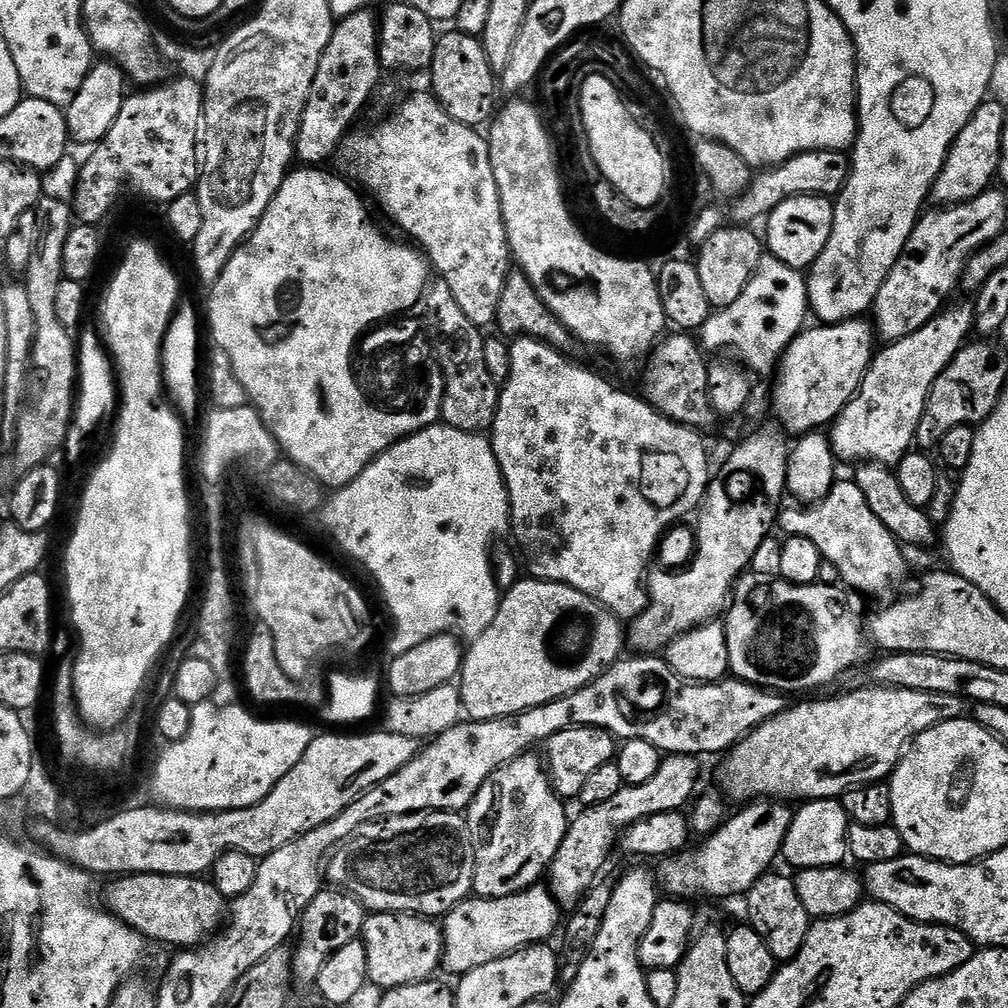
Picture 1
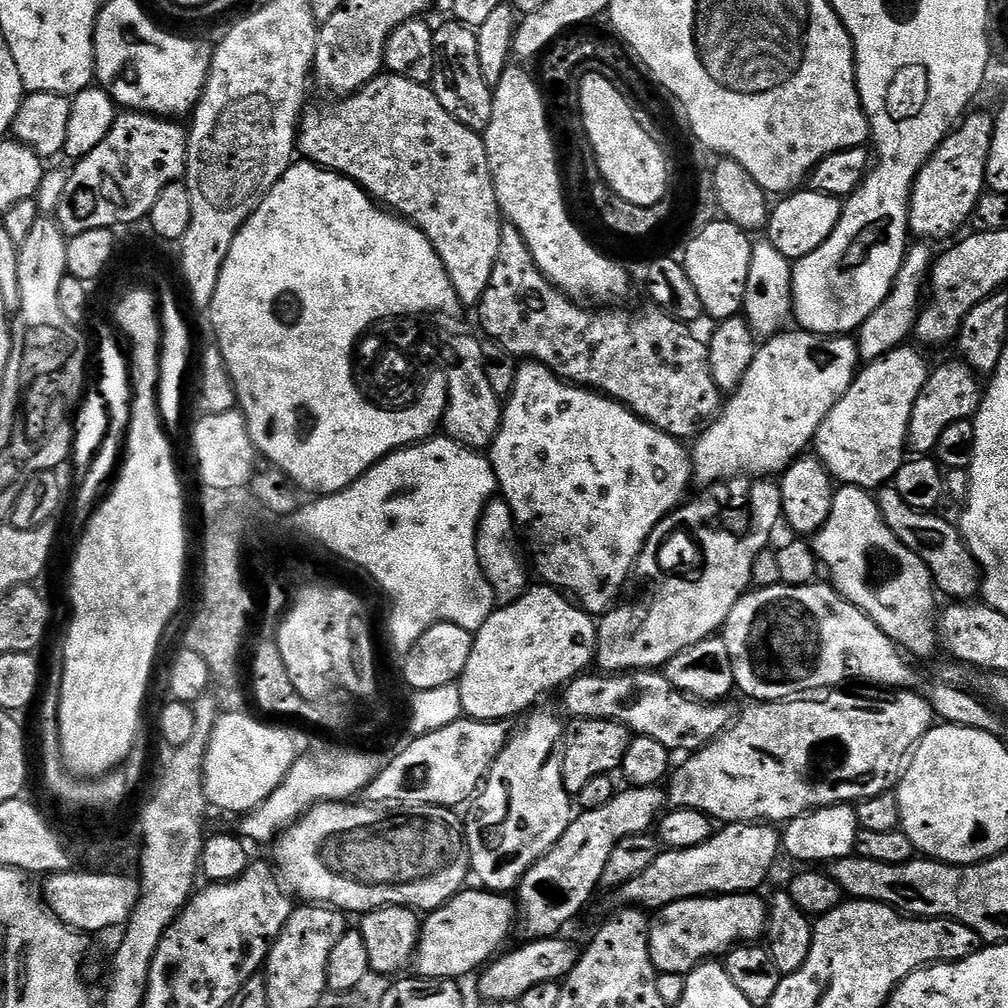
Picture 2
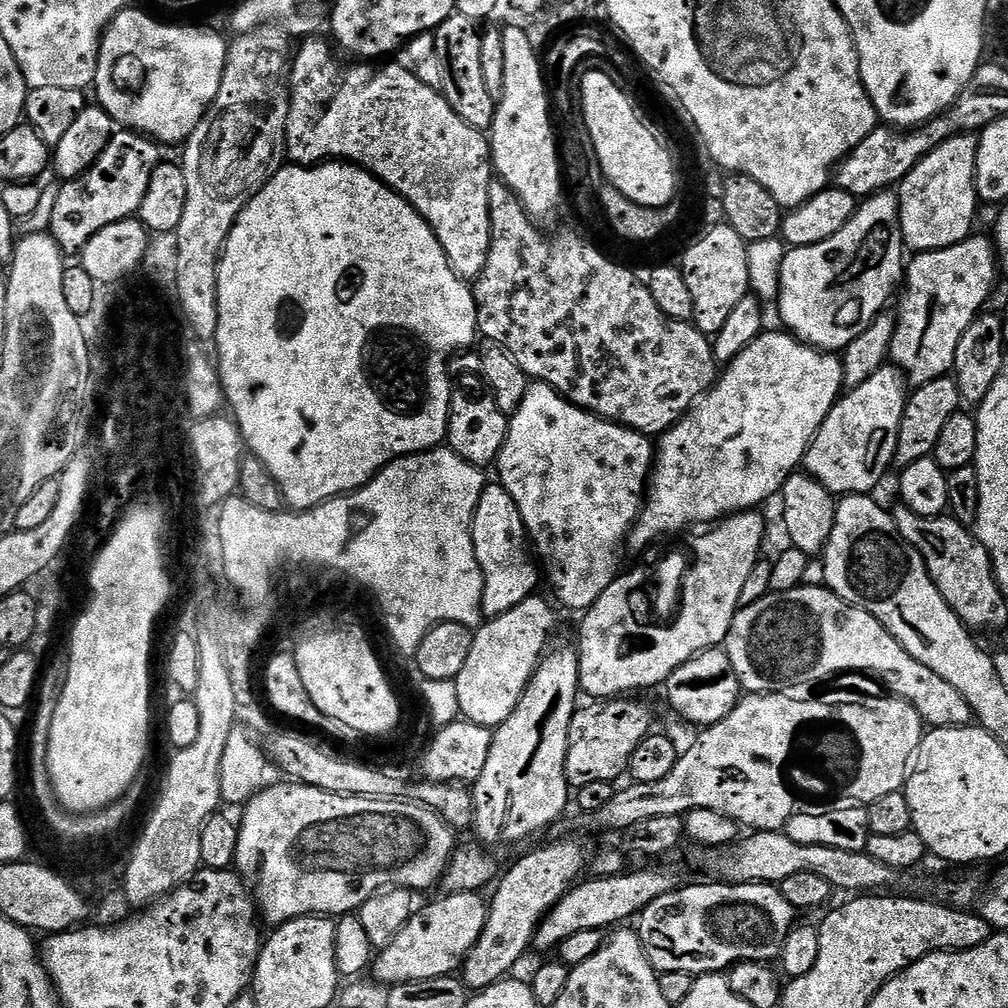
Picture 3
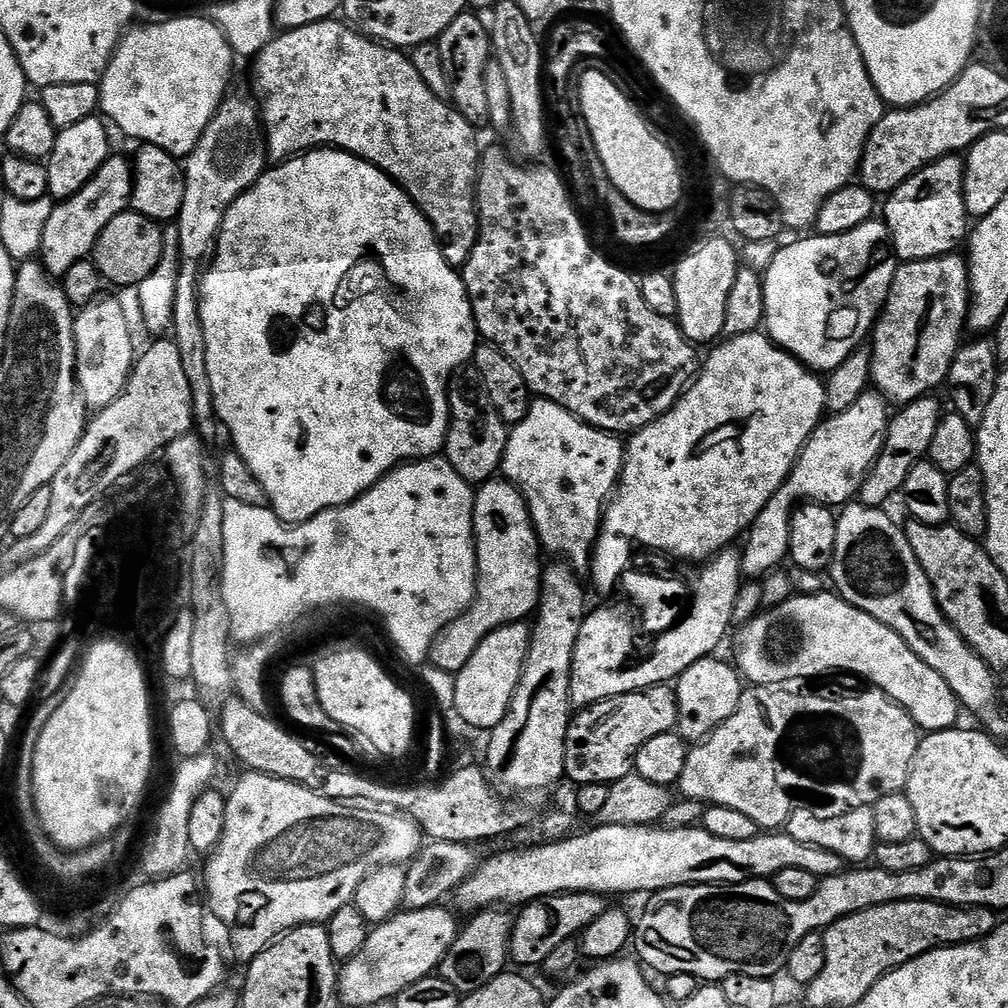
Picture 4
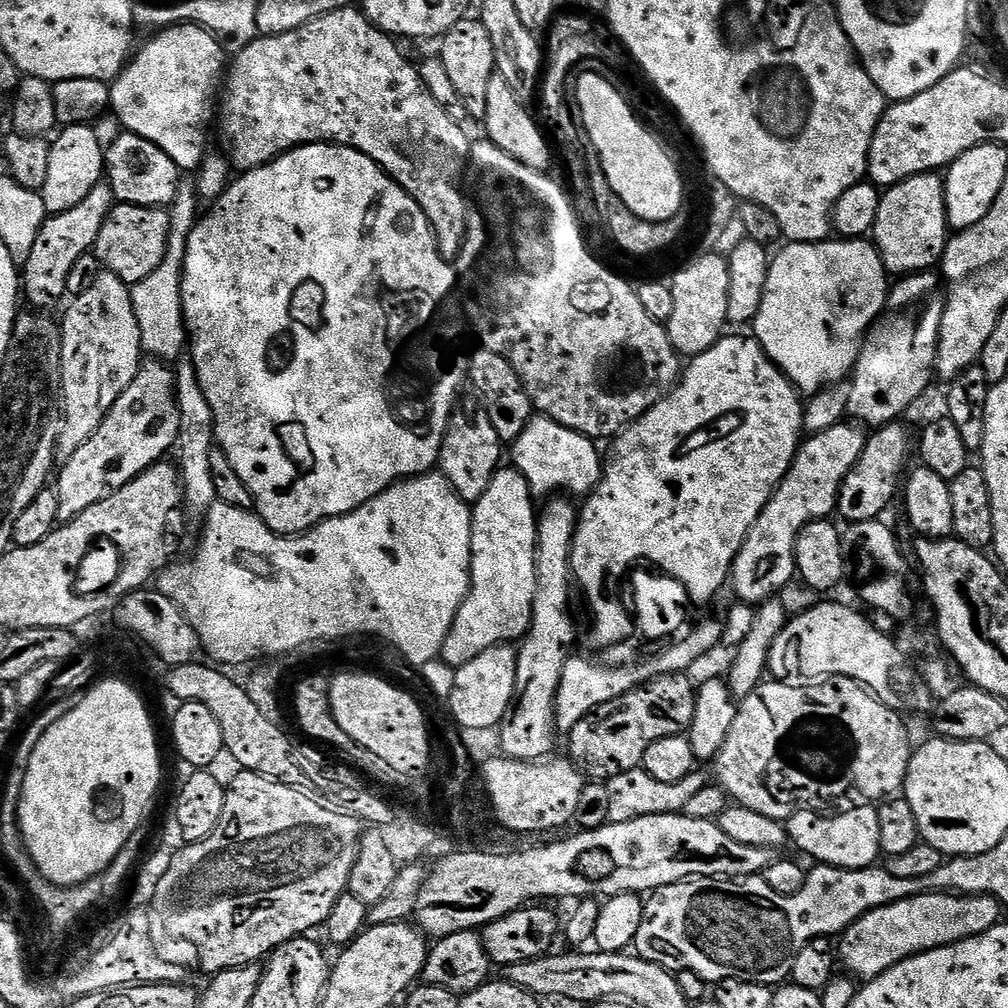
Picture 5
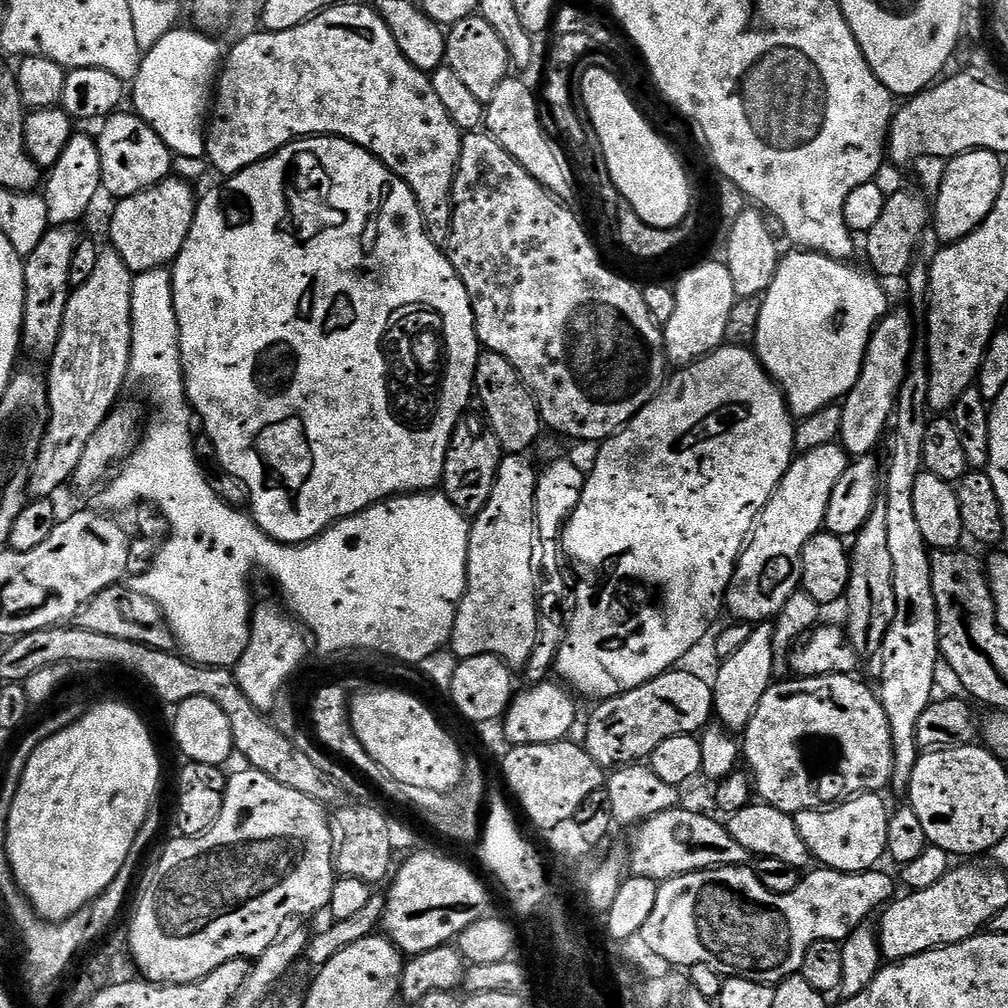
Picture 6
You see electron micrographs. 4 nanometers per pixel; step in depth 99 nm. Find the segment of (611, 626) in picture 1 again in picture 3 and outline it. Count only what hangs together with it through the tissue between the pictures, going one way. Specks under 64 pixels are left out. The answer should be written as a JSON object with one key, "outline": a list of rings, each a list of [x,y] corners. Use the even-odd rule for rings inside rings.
{"outline":[[[540,594],[526,597],[514,610],[503,610],[499,615],[475,629],[466,666],[462,666],[455,678],[460,716],[493,730],[514,714],[556,628],[556,612]]]}

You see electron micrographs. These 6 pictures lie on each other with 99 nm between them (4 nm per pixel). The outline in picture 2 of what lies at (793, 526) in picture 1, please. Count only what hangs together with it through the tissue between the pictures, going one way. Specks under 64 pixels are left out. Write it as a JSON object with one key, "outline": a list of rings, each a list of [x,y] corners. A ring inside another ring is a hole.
{"outline":[[[851,486],[837,487],[830,518],[826,518],[820,531],[815,533],[814,547],[818,559],[830,566],[831,583],[836,591],[854,607],[861,608],[897,646],[905,653],[913,652],[916,656],[935,654],[936,644],[938,648],[938,608],[936,612],[937,593],[934,591],[932,572],[922,558],[918,558],[918,554],[907,548],[890,530],[890,526],[886,526],[871,491]]]}

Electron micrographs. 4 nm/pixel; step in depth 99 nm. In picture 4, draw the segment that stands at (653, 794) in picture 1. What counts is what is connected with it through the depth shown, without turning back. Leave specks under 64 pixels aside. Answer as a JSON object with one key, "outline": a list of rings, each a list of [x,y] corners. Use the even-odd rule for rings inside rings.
{"outline":[[[485,910],[475,913],[468,925],[461,927],[456,933],[454,946],[450,946],[448,953],[444,955],[444,961],[440,963],[438,975],[450,986],[454,986],[462,994],[477,992],[486,986],[500,973],[505,971],[510,964],[508,943],[512,941],[513,917],[507,916],[504,910]]]}

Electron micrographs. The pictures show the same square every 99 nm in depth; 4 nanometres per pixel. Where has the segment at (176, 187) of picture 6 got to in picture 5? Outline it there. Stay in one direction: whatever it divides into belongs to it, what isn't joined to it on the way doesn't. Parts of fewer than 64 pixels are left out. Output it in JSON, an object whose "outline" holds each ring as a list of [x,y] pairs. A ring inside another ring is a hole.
{"outline":[[[117,203],[109,210],[106,222],[102,222],[102,230],[98,230],[94,251],[107,271],[131,286],[158,270],[158,262],[162,262],[168,249],[169,234],[170,217],[165,209]]]}

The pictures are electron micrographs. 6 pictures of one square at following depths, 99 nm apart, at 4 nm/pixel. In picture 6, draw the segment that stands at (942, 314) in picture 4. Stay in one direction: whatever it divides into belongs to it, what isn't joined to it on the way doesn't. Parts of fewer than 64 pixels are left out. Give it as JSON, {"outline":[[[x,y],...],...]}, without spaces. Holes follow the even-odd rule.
{"outline":[[[889,311],[880,317],[868,339],[868,349],[864,355],[864,365],[858,374],[858,382],[848,391],[842,401],[842,426],[838,437],[849,457],[859,458],[873,455],[877,450],[876,443],[885,439],[893,411],[896,406],[896,395],[908,372],[908,359],[912,353],[912,333],[914,321],[911,311]]]}

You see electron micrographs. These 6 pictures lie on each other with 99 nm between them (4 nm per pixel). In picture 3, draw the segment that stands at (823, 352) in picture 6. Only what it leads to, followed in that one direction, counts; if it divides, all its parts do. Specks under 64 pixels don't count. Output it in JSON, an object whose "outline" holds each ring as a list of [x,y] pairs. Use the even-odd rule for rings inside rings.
{"outline":[[[888,190],[877,192],[857,207],[850,222],[846,222],[834,238],[826,238],[826,242],[818,242],[814,246],[785,251],[778,297],[780,316],[785,324],[783,327],[804,344],[833,354],[839,353],[850,346],[850,342],[854,342],[866,326],[870,326],[878,313],[889,307],[888,299],[897,295],[905,271],[906,249],[900,229],[899,199]]]}

